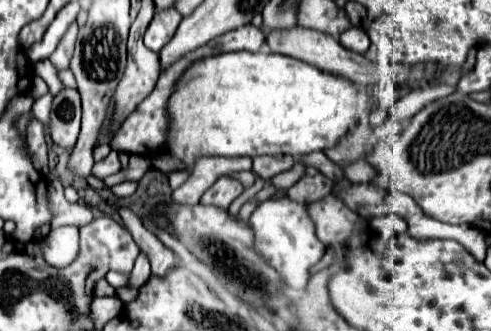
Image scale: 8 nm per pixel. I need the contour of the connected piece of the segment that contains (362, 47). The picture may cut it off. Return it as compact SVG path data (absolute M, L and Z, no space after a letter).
M351 27L349 31L345 31L341 37L339 37L339 43L343 47L347 47L349 51L355 51L355 53L365 53L369 51L371 47L371 39L367 37L367 33L363 33L359 27Z

